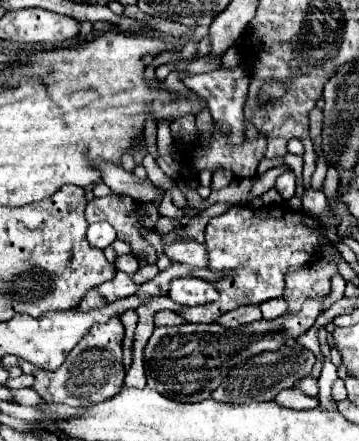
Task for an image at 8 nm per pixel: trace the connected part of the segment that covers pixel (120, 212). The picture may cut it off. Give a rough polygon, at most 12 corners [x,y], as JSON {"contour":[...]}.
{"contour":[[124,194],[86,204],[88,222],[108,222],[136,258],[156,264],[138,230],[136,200]]}

